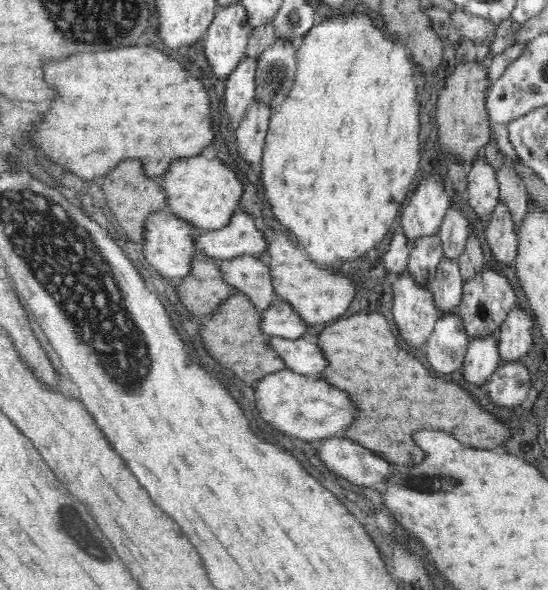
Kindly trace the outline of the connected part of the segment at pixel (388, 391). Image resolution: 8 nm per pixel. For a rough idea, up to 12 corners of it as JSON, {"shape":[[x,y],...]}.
{"shape":[[340,317],[320,379],[358,415],[341,436],[391,465],[420,429],[474,449],[511,437],[403,349],[386,318]]}

